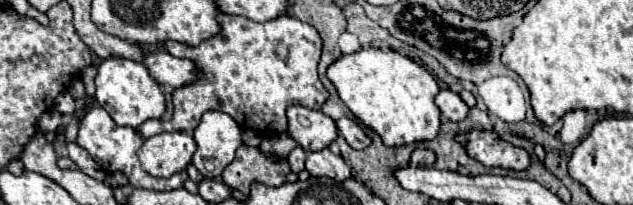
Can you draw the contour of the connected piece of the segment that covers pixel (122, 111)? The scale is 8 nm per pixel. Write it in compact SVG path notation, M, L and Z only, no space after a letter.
M121 57L103 59L101 65L97 67L95 87L97 87L95 89L97 103L111 113L111 119L117 125L137 129L143 121L159 119L165 113L165 97L143 63Z

